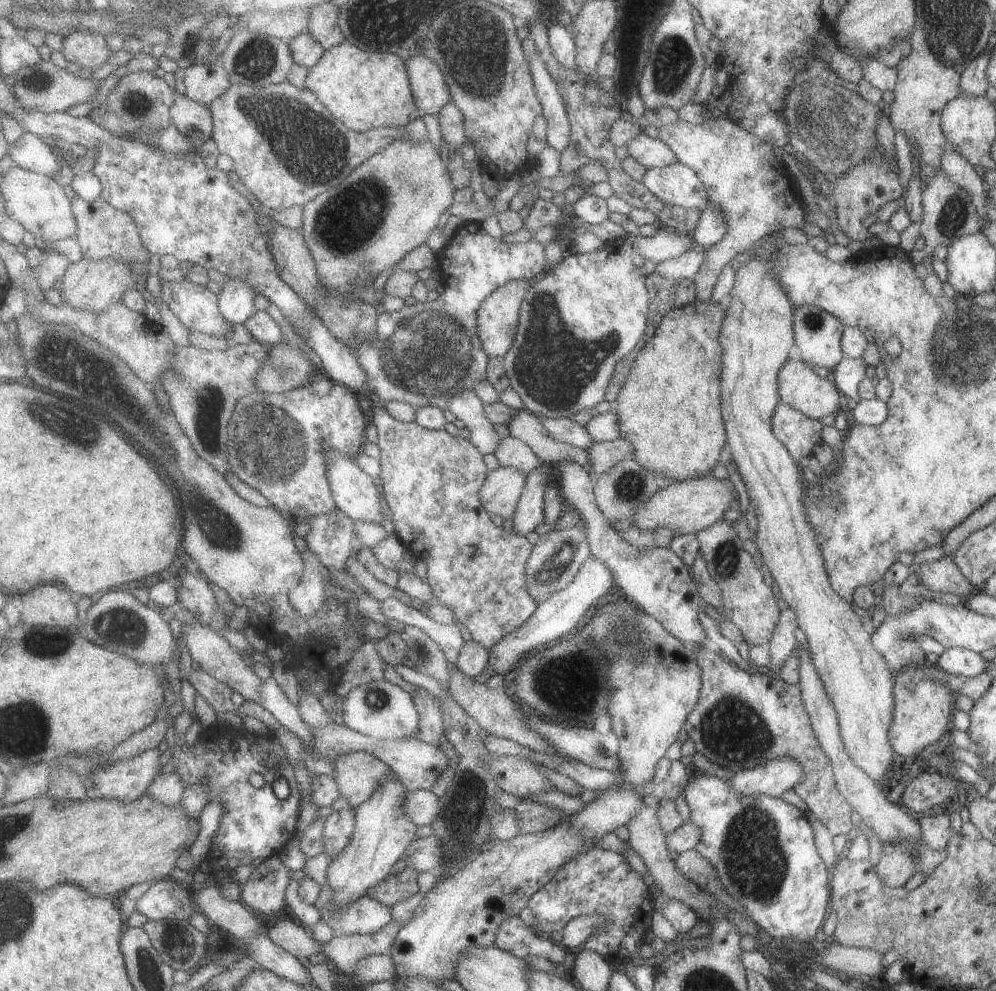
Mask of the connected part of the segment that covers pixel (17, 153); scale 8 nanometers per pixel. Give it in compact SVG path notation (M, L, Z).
M24 132L8 149L8 154L16 165L45 176L58 175L61 162L58 152L54 152L45 139Z

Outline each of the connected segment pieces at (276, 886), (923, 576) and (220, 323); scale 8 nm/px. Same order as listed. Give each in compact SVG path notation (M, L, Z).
M278 855L262 861L243 884L242 901L262 917L277 915L285 906L285 892L291 884L292 870Z
M943 556L931 564L921 563L918 570L912 573L927 590L933 592L950 593L963 598L965 594L969 595L975 591L974 587L963 578L963 574L958 572L951 557Z
M187 278L162 281L161 300L170 308L181 323L193 333L201 333L217 338L228 339L235 324L231 324L221 313L219 295L205 285L189 282Z

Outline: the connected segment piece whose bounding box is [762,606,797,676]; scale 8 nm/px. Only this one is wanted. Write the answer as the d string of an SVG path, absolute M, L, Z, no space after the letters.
M787 606L784 610L780 611L778 623L775 625L771 640L769 640L769 663L762 669L769 675L776 675L776 670L779 670L783 666L783 662L791 656L791 650L796 646L795 628L797 628L795 612Z

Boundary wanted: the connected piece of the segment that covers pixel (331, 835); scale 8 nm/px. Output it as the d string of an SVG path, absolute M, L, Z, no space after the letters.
M353 806L333 811L325 818L325 850L333 858L340 855L354 838L356 829L356 809Z

